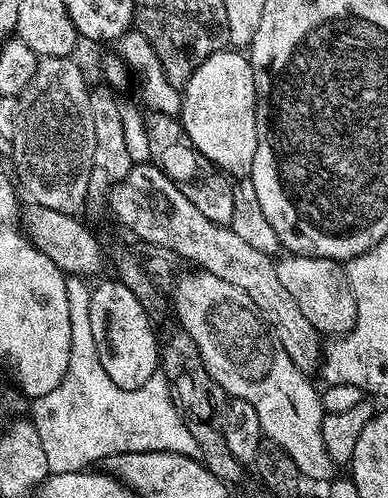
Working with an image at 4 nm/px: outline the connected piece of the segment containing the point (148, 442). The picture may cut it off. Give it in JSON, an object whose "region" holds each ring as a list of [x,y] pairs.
{"region":[[[67,367],[69,372],[69,379],[59,381],[59,385],[55,385],[55,389],[51,389],[49,393],[38,395],[32,401],[31,418],[35,425],[35,429],[39,433],[39,445],[43,445],[43,457],[47,457],[47,465],[49,466],[52,474],[58,475],[59,473],[71,473],[72,471],[85,471],[92,465],[100,464],[102,459],[118,455],[119,453],[143,453],[148,451],[150,453],[168,453],[171,455],[183,455],[187,459],[197,459],[201,454],[199,445],[195,441],[195,437],[191,437],[191,433],[187,429],[184,419],[177,411],[177,406],[173,404],[173,398],[169,392],[169,383],[166,381],[164,374],[158,373],[152,375],[141,387],[135,389],[123,389],[119,385],[115,385],[115,381],[108,379],[73,379],[73,367]]]}

